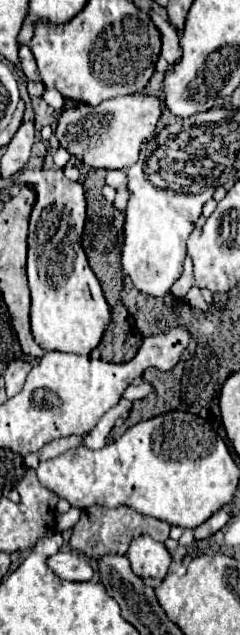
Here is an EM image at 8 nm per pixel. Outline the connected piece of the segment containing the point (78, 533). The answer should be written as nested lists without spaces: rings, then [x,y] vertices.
[[[91,506],[81,510],[81,518],[79,522],[73,526],[73,534],[71,534],[71,548],[85,554],[91,560],[99,560],[105,554],[125,554],[131,540],[135,540],[137,536],[151,536],[157,542],[165,542],[169,538],[169,524],[151,516],[143,516],[127,506],[121,508],[101,508],[101,506]]]

